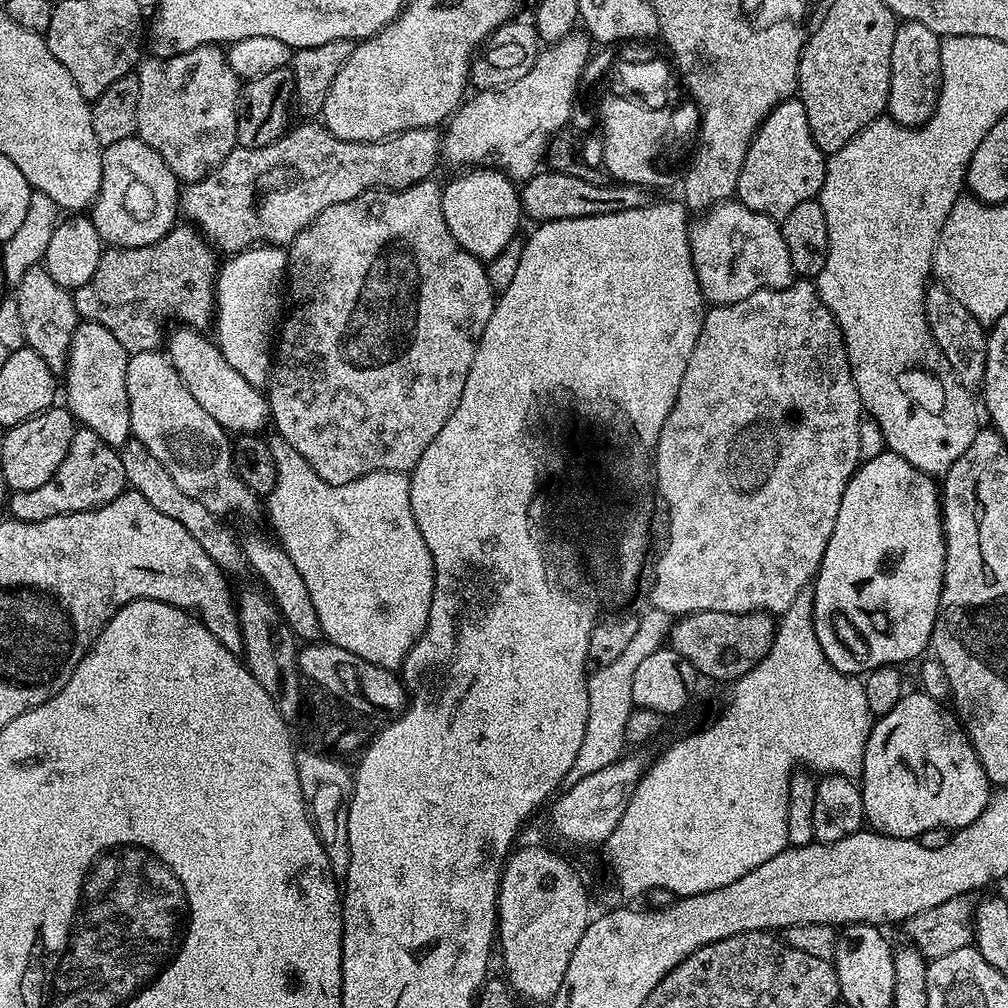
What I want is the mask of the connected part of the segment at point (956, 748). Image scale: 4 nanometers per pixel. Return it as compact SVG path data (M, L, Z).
M921 690L909 691L900 699L898 706L894 706L894 710L890 710L890 714L879 717L873 723L872 733L868 735L866 750L864 751L864 765L858 777L862 806L864 807L864 819L871 831L878 832L881 836L901 836L903 840L910 840L919 838L926 830L934 830L935 828L947 828L949 830L965 828L970 822L974 822L974 818L978 818L978 814L982 814L982 810L988 805L990 781L986 770L982 770L982 762L978 762L978 754L968 740L968 733L965 732L963 724L949 709L948 713L944 707L945 705L941 701L935 700Z

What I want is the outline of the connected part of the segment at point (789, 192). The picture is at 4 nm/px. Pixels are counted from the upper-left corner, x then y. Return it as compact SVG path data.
M799 98L784 100L760 123L760 129L752 137L738 174L735 199L750 210L780 222L794 206L819 197L825 171L826 156L812 141L802 102Z

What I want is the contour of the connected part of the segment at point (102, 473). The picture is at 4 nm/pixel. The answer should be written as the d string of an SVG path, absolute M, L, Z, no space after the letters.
M80 426L77 427L74 438L70 438L70 450L66 450L66 458L62 458L62 466L58 466L54 478L50 478L50 482L45 482L43 486L38 486L38 490L12 492L8 497L6 511L13 520L42 522L46 518L58 518L62 514L74 514L75 512L101 508L106 502L121 496L128 487L119 451L107 445L94 430Z

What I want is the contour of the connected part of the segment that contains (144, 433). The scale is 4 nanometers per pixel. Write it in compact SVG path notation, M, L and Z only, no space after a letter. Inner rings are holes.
M163 351L129 355L126 390L129 394L131 435L162 462L183 494L202 502L221 518L228 518L231 512L248 512L255 506L257 497L236 473L234 444L228 429L214 422L214 418L198 406L194 394L186 390L182 378L178 378Z

